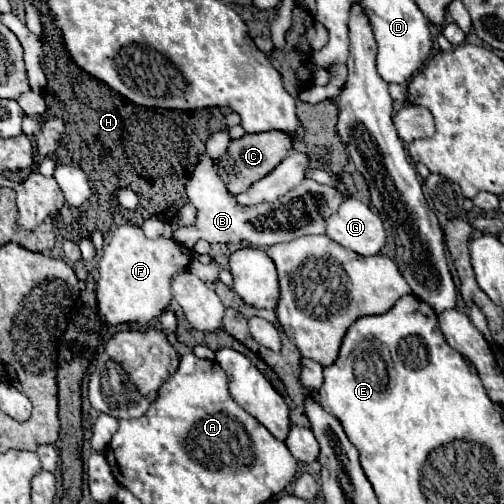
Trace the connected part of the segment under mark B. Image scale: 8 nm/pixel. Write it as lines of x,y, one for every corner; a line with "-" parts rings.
202,158
196,166
190,184
186,186
188,200
196,206
198,218
190,228
178,228
174,232
174,240
192,248
198,238
208,240
210,244
216,242
244,242
252,248
268,248
278,242
288,242
298,236
306,234
324,234
324,220
334,214
344,200
344,194
338,188
318,184
310,178
304,178
298,188
286,192
274,202
264,202
256,206
240,206
234,196
226,190
222,178
218,176
216,168
210,160

